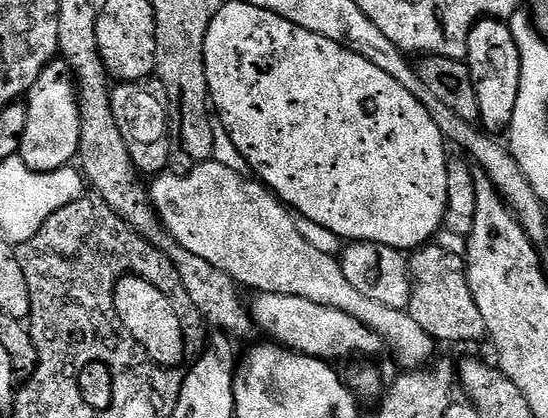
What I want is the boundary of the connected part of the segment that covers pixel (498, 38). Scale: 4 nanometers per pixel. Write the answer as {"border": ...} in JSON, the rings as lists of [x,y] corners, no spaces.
{"border":[[[486,18],[477,21],[477,26],[475,29],[475,39],[472,41],[468,59],[471,61],[471,67],[473,70],[473,81],[477,83],[477,93],[479,94],[479,102],[481,106],[481,120],[487,122],[487,120],[502,120],[502,122],[508,122],[513,119],[515,114],[515,108],[519,102],[519,90],[521,89],[521,51],[517,45],[517,38],[514,29],[509,29],[510,25],[504,20],[499,20],[496,18]]]}

